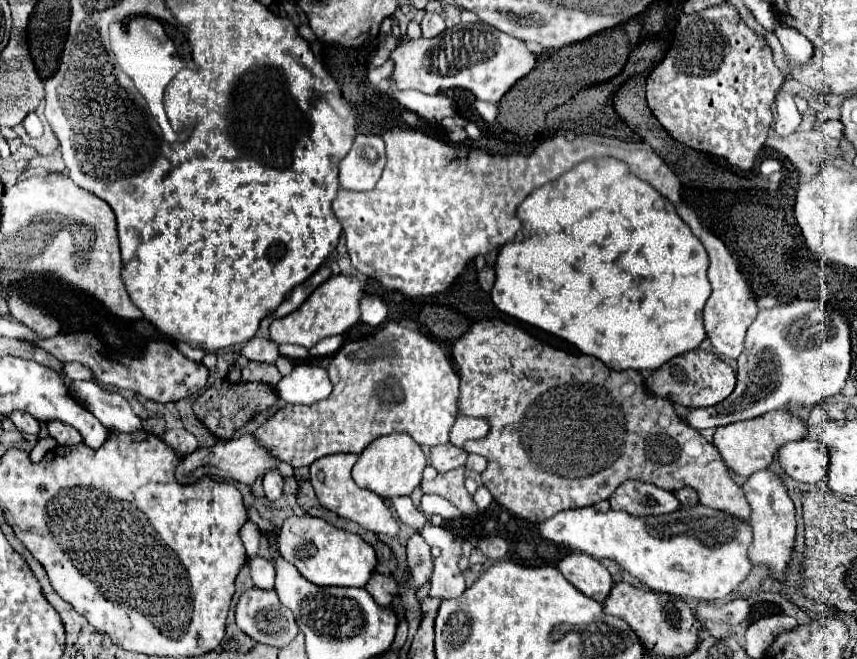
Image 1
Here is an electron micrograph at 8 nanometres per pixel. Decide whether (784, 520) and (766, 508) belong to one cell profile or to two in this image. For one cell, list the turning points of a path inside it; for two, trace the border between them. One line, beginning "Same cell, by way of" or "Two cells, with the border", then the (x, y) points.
Same cell, by way of (775, 527)

